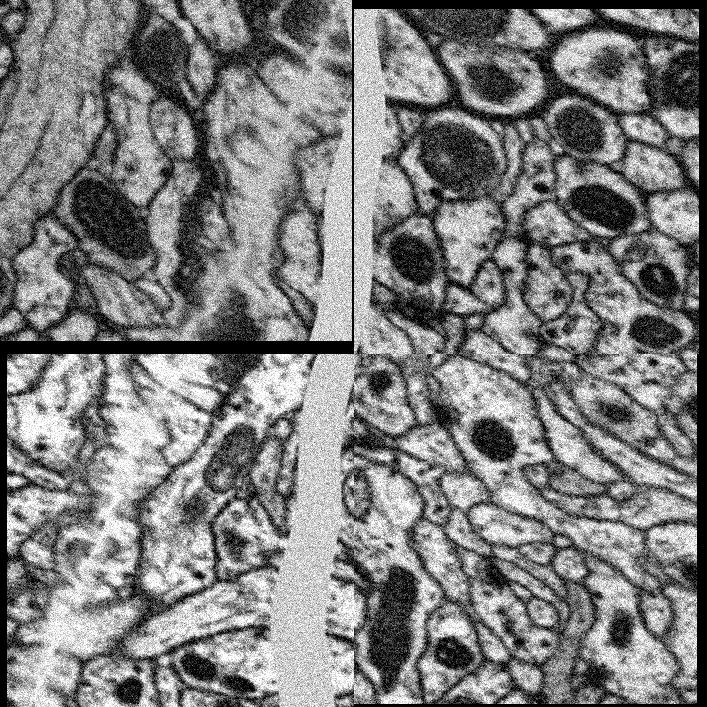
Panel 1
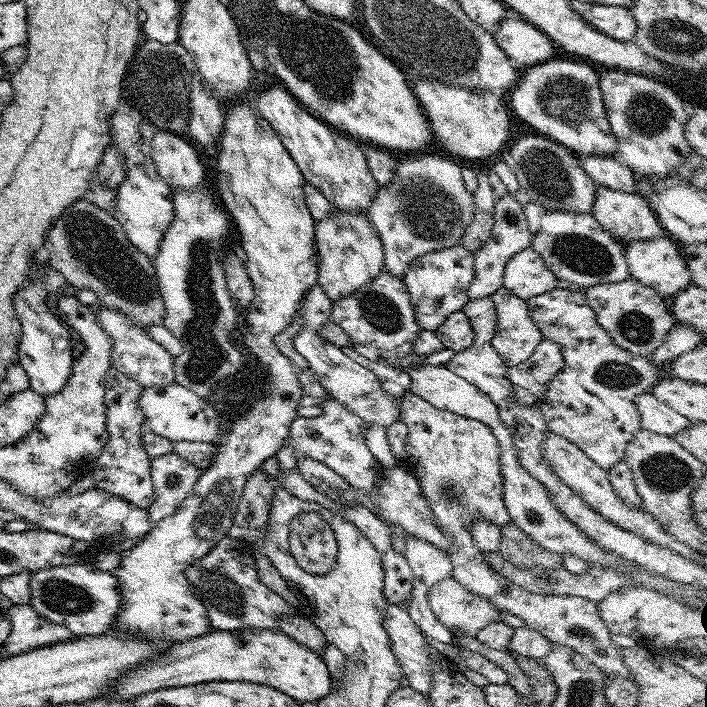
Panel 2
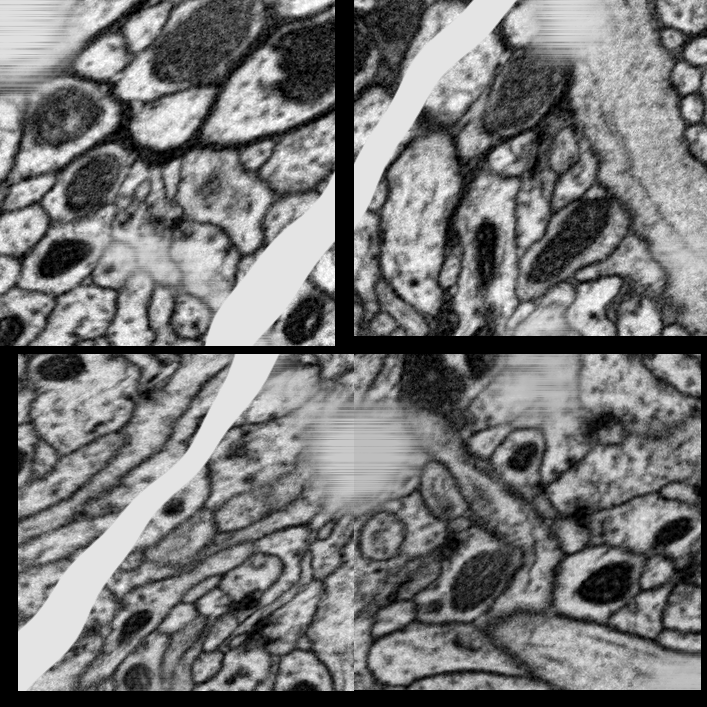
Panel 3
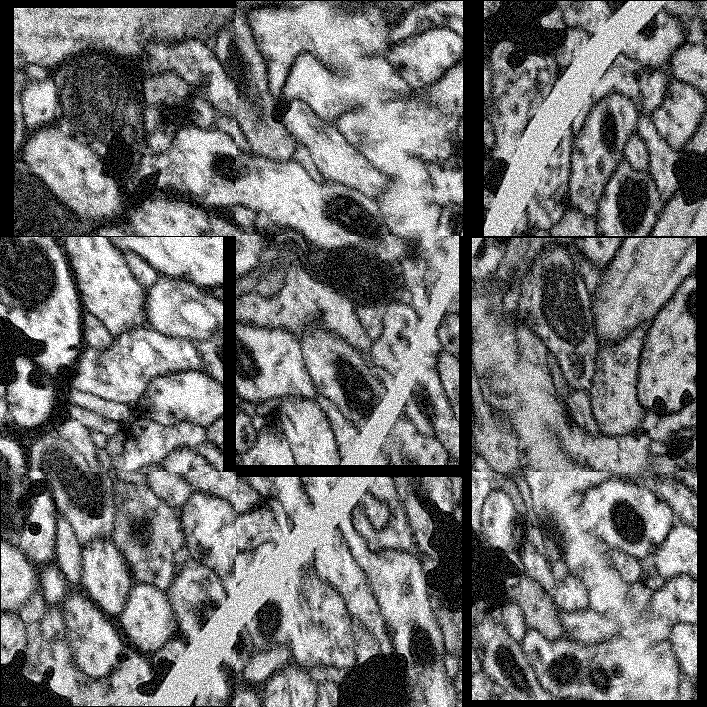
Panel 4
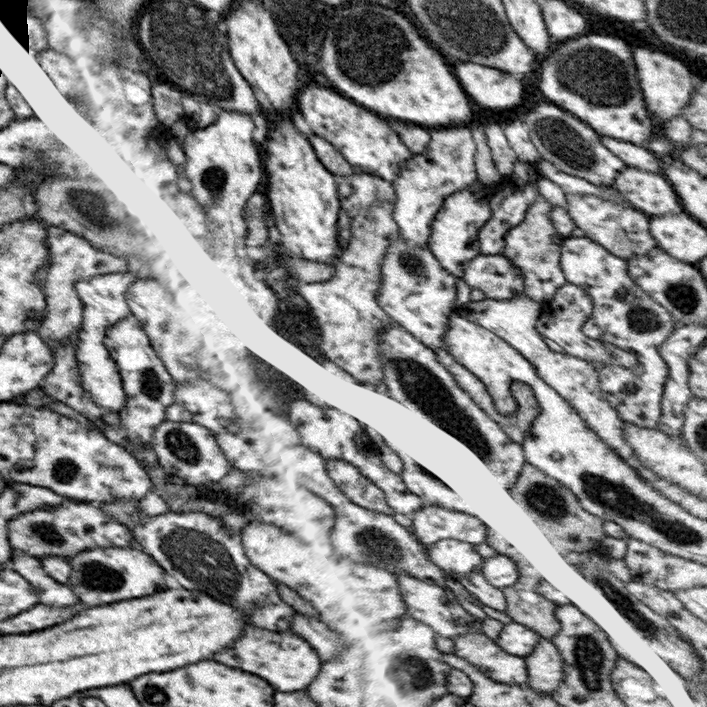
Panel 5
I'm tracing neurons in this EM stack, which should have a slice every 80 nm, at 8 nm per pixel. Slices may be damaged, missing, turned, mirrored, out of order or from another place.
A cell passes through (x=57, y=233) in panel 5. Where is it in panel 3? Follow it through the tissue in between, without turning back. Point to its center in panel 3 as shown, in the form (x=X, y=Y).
(x=629, y=258)

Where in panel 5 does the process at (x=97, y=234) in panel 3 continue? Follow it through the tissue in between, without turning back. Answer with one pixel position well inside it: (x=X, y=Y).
(x=621, y=228)

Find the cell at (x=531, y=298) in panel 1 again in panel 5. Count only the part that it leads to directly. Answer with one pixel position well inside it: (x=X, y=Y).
(x=534, y=247)

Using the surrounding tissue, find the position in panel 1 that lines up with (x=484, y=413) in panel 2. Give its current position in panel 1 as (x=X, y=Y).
(x=522, y=366)

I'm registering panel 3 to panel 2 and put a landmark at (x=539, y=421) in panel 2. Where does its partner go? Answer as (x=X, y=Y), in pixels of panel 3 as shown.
(x=145, y=412)

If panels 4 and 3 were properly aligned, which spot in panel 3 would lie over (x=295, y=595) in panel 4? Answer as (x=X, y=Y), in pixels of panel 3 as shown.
(x=97, y=382)

